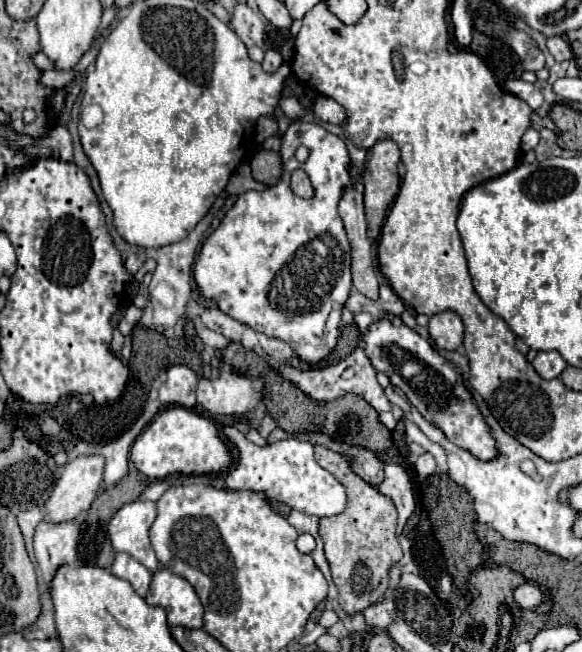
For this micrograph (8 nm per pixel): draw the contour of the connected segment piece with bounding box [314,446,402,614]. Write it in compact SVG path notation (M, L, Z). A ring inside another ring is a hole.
M314 446L314 454L326 470L334 472L336 478L344 482L348 492L348 506L344 514L320 518L318 534L324 540L326 560L332 570L334 584L338 586L338 600L344 612L362 612L384 596L390 586L388 572L402 558L402 548L396 540L396 508L390 498L356 476L356 472L352 470L352 460L348 456L324 446ZM368 568L372 572L372 578L368 578Z

